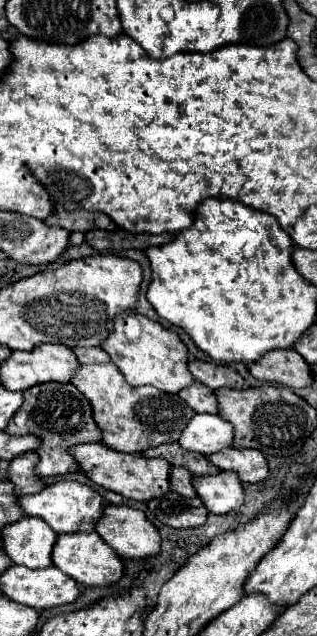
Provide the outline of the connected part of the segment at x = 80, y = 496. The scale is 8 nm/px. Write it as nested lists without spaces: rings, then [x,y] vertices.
[[[57,481],[53,485],[45,485],[47,489],[35,493],[35,495],[23,495],[19,497],[19,505],[27,517],[39,517],[55,533],[77,533],[77,531],[93,531],[95,521],[101,513],[101,495],[79,481]]]

